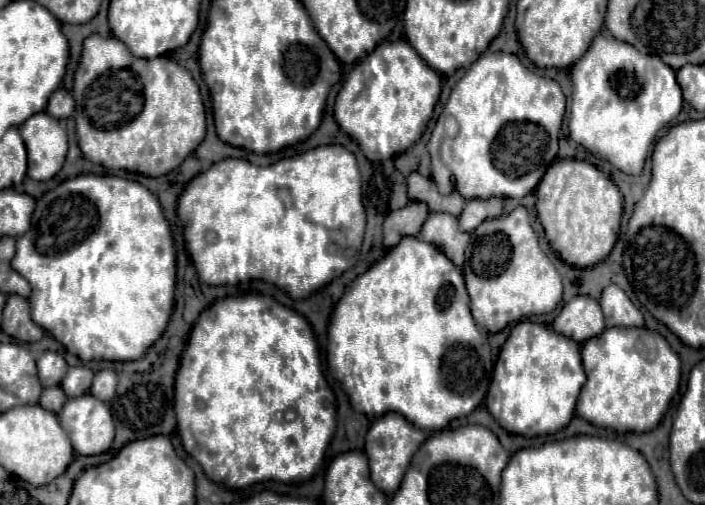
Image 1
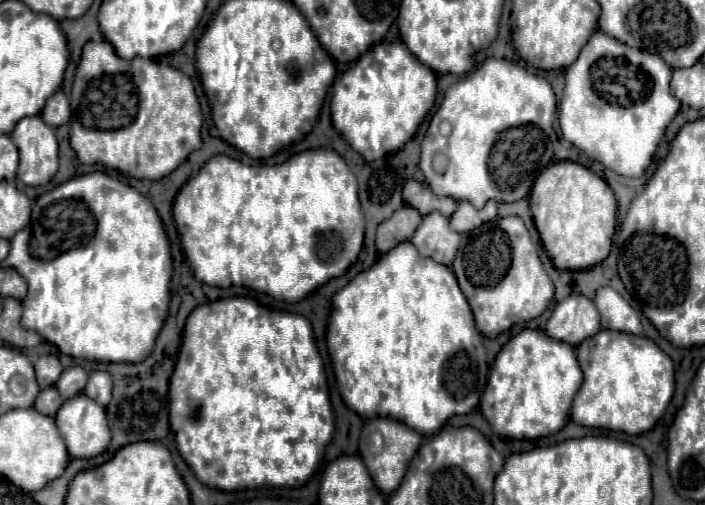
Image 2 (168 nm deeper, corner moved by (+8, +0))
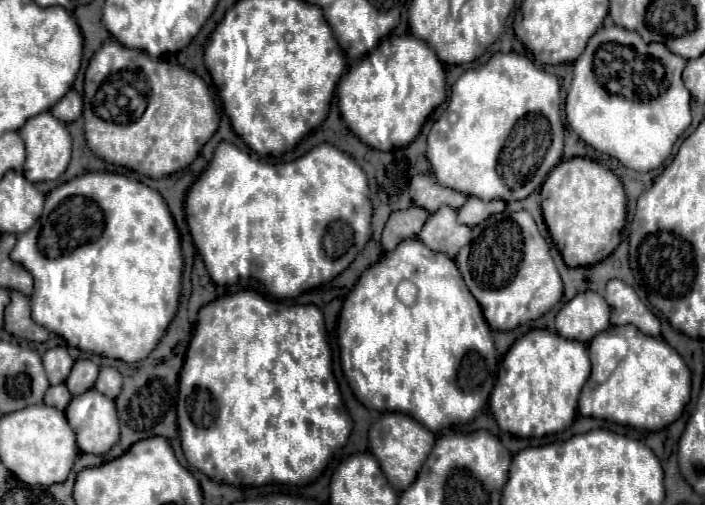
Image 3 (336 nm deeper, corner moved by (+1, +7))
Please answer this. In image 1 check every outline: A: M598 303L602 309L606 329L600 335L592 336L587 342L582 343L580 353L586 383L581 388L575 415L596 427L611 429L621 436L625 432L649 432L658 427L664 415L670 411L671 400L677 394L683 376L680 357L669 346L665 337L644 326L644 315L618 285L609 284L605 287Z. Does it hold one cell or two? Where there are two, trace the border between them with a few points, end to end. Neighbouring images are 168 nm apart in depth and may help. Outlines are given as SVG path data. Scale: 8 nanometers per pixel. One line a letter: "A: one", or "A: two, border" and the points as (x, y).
A: two, border (644, 326), (615, 325), (606, 328)

